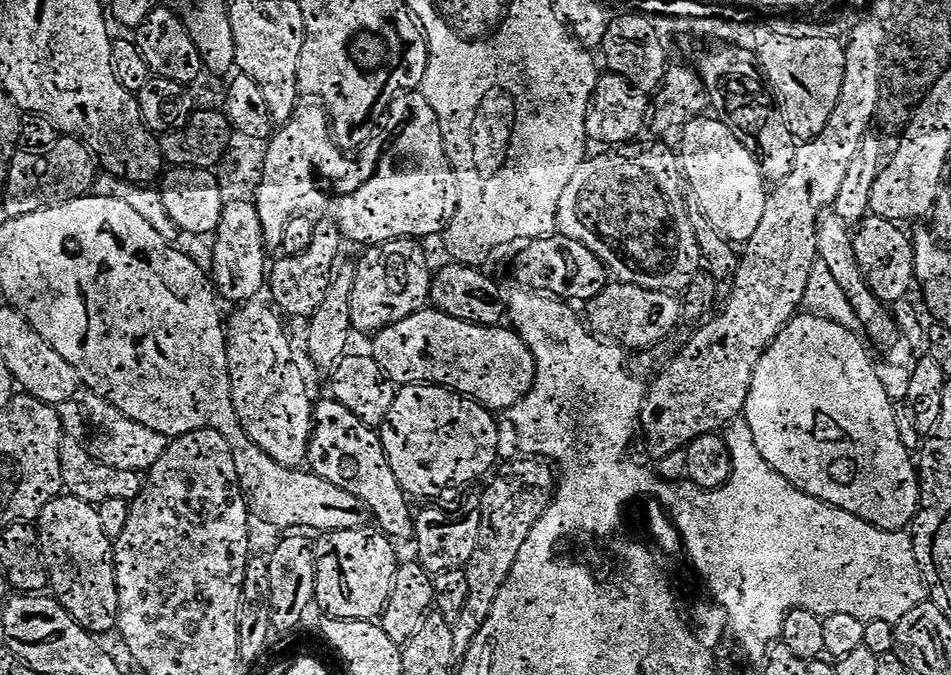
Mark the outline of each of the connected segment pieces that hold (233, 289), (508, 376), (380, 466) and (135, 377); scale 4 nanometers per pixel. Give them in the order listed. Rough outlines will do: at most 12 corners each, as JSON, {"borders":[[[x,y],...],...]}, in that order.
{"borders":[[[251,199],[214,231],[210,275],[221,301],[264,288],[266,235]],[[428,306],[375,333],[397,386],[435,384],[489,410],[513,408],[529,351],[504,326]],[[317,399],[307,467],[362,498],[384,530],[412,528],[379,431]],[[109,194],[5,219],[3,299],[169,438],[228,404],[191,255]]]}

